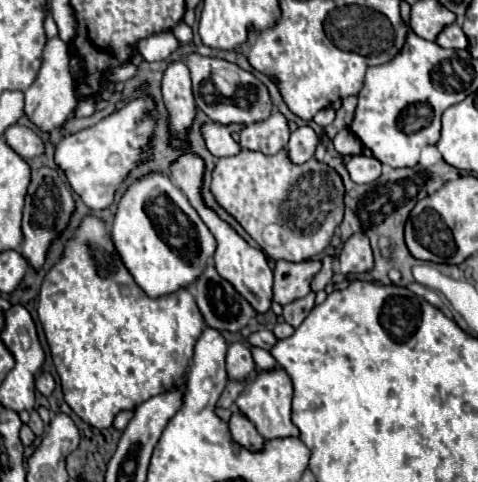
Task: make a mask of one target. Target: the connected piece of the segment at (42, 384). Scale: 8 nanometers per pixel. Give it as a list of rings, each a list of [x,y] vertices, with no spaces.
[[[41,373],[41,375],[37,377],[35,385],[37,385],[37,389],[39,389],[43,395],[51,395],[51,391],[53,391],[53,387],[55,387],[55,381],[53,381],[51,373]]]

